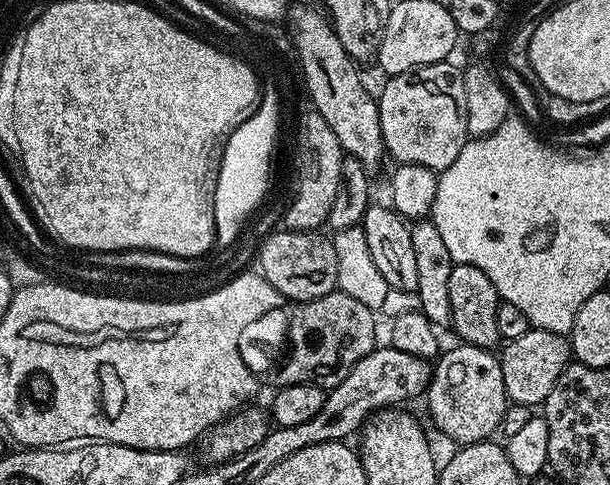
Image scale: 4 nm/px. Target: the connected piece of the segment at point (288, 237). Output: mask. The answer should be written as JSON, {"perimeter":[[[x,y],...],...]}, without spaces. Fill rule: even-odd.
{"perimeter":[[[289,230],[271,231],[262,241],[256,257],[260,274],[287,301],[305,302],[324,298],[337,289],[336,250],[329,235],[321,236],[321,231],[291,232]]]}

